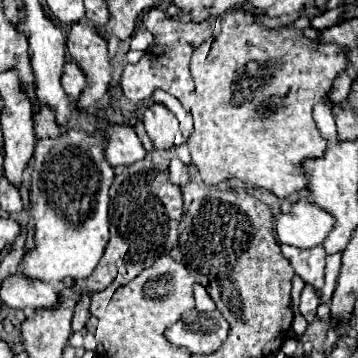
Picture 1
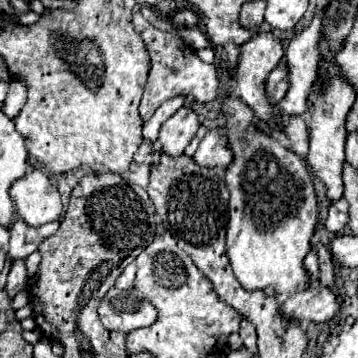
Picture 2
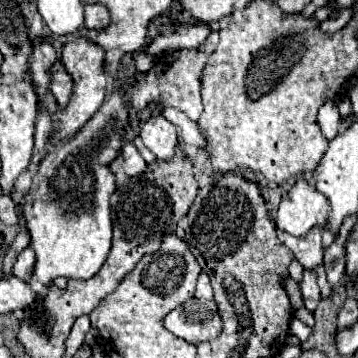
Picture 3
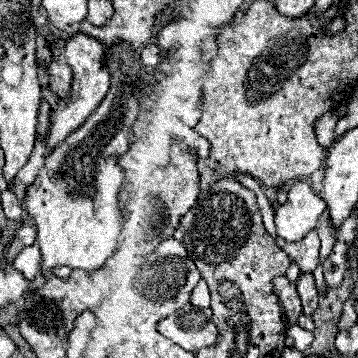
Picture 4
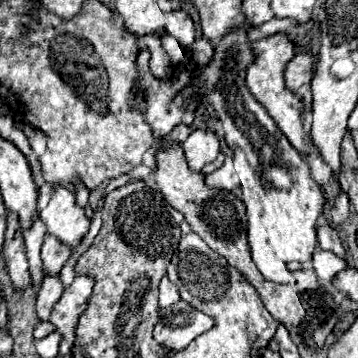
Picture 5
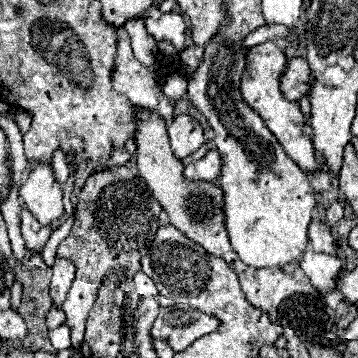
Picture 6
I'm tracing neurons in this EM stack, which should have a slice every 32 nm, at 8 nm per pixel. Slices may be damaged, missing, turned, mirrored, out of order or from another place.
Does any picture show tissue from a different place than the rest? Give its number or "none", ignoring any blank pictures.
none

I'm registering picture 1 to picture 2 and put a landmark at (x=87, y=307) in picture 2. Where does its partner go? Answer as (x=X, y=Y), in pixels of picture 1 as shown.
(x=237, y=330)

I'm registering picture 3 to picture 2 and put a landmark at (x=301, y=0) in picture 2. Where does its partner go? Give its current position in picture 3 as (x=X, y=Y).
(x=44, y=3)

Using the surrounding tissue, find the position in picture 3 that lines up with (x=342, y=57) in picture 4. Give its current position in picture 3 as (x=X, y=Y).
(x=344, y=51)

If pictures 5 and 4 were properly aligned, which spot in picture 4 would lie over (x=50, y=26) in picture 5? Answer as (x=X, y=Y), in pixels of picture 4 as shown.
(x=311, y=22)

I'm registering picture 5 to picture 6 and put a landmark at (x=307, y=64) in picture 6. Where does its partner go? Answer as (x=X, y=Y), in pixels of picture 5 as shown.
(x=316, y=56)

